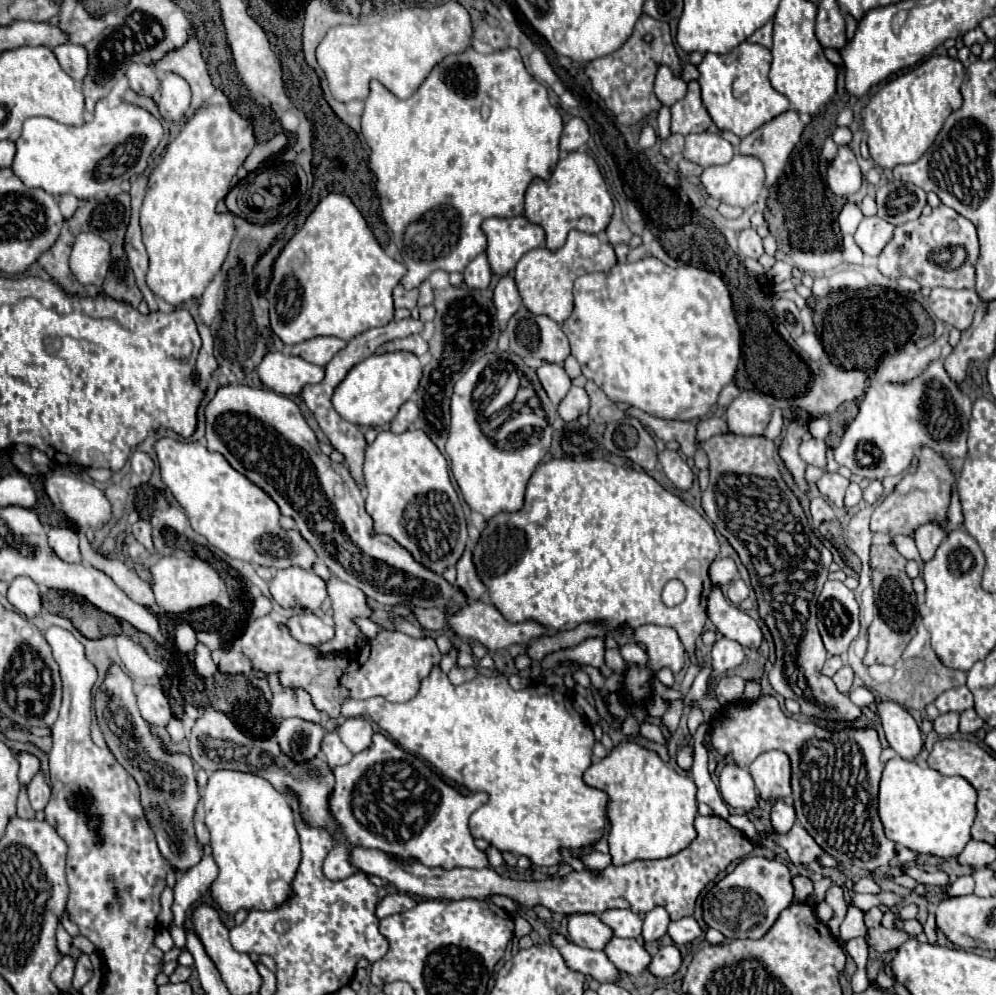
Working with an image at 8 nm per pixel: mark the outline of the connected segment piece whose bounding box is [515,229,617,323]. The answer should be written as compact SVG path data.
M573 229L567 237L567 243L557 251L551 251L547 247L527 251L515 267L515 283L519 287L525 307L533 315L547 315L553 321L563 323L573 313L573 281L593 271L609 271L611 267L615 267L615 263L617 255L611 243L603 243L597 235Z

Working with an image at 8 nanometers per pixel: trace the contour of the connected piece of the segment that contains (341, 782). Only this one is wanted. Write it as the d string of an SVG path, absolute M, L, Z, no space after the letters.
M375 733L371 747L367 747L361 753L355 753L347 765L333 767L331 771L335 775L335 787L329 795L329 813L333 819L332 827L339 826L341 831L333 851L327 855L323 863L323 873L327 879L343 881L353 873L359 873L359 869L353 867L353 863L349 861L352 847L379 849L401 863L417 861L427 867L441 867L441 869L489 867L485 853L475 847L473 835L469 831L469 817L477 807L487 803L489 799L487 793L469 793L465 799L465 793L445 783L425 761L421 761L413 753L403 751L397 743L393 743L383 733Z

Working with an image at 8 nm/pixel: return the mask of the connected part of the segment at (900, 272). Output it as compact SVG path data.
M939 205L931 215L921 215L895 229L893 239L879 255L879 271L885 277L909 277L921 287L947 287L947 289L973 289L975 263L979 259L979 241L975 225L947 205Z

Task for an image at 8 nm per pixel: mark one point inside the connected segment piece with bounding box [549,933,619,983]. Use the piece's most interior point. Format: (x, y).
(588, 961)

